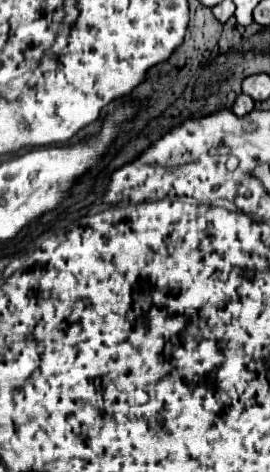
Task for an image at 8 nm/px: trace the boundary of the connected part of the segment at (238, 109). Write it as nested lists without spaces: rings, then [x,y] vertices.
[[[240,93],[240,95],[236,97],[234,105],[232,105],[232,111],[234,111],[238,117],[242,117],[242,115],[246,115],[250,109],[254,109],[254,101],[252,101],[250,97],[246,97],[244,93]]]

